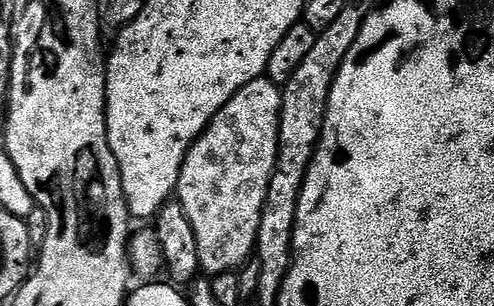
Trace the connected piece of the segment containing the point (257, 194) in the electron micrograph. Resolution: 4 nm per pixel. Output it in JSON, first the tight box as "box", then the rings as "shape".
{"box":[175,77,282,277],"shape":[[[267,77],[250,81],[210,121],[207,129],[198,136],[186,153],[178,177],[175,198],[189,218],[198,243],[200,271],[215,277],[227,271],[239,272],[253,258],[258,237],[258,225],[262,221],[262,209],[266,205],[266,189],[270,189],[270,177],[276,168],[280,148],[280,110],[282,91]]]}

